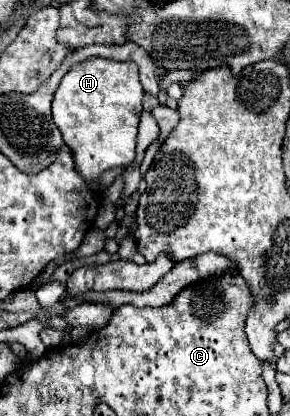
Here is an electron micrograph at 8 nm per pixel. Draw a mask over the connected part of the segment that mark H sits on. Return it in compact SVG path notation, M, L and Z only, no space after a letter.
M90 58L74 64L60 80L52 100L54 124L74 152L76 170L90 180L92 190L100 188L102 172L116 166L128 166L134 160L142 96L138 66L132 61Z

